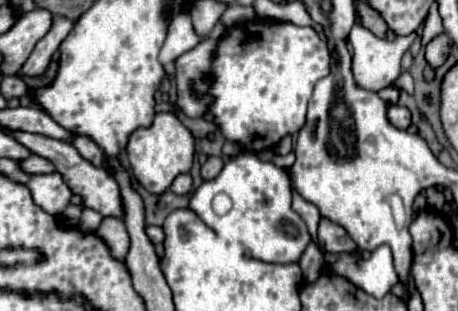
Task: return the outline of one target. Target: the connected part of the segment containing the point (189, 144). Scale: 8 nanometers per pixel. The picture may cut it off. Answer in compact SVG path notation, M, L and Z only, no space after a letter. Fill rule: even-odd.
M159 112L153 126L139 128L127 142L127 160L135 180L151 194L163 194L179 174L187 174L195 160L195 138L173 112Z

